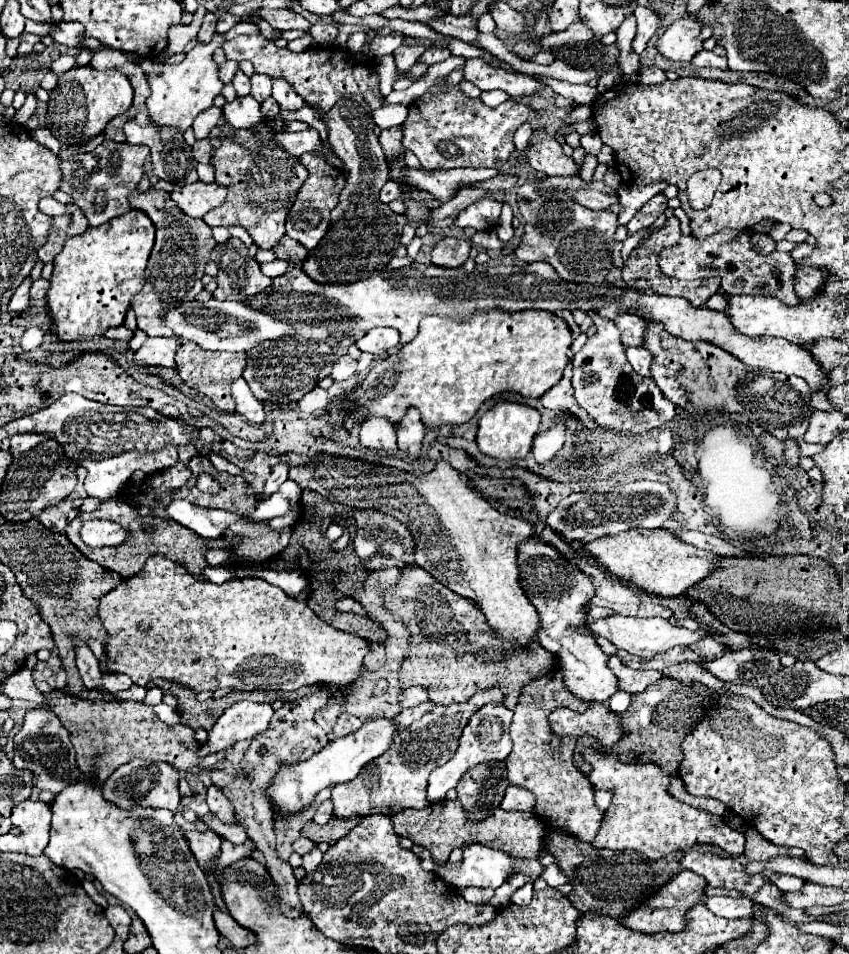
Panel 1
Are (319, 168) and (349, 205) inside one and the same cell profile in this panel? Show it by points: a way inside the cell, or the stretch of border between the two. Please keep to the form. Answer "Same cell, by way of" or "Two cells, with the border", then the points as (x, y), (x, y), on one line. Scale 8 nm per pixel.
Two cells, with the border (309, 251), (317, 247), (328, 231), (332, 210), (338, 205), (340, 194), (347, 184), (343, 170)

